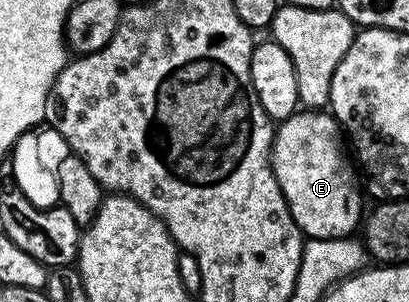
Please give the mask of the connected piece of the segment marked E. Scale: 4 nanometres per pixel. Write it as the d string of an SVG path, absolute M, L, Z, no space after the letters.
M296 110L274 128L271 168L293 221L308 240L345 238L352 234L351 215L359 220L364 218L364 192L351 187L356 164L345 146L345 135L338 121L326 110Z

